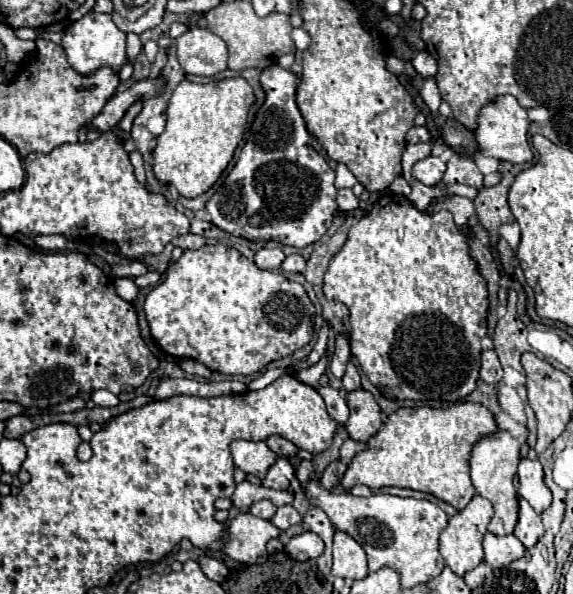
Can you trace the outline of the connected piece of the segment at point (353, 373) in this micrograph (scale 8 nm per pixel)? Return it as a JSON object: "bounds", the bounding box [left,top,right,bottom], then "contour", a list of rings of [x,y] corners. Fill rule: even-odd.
{"bounds":[342,362,360,392],"contour":[[[348,362],[348,368],[346,368],[346,374],[342,378],[342,386],[346,392],[352,392],[352,390],[358,390],[360,388],[360,374],[358,374],[358,368]]]}

